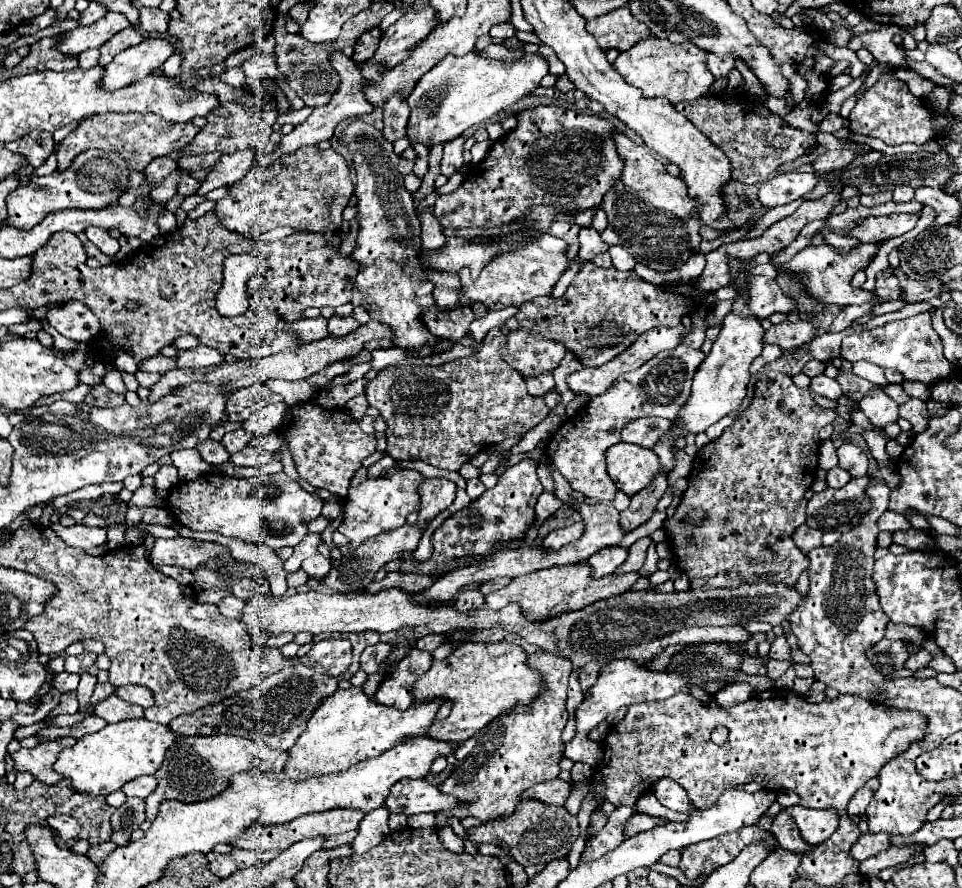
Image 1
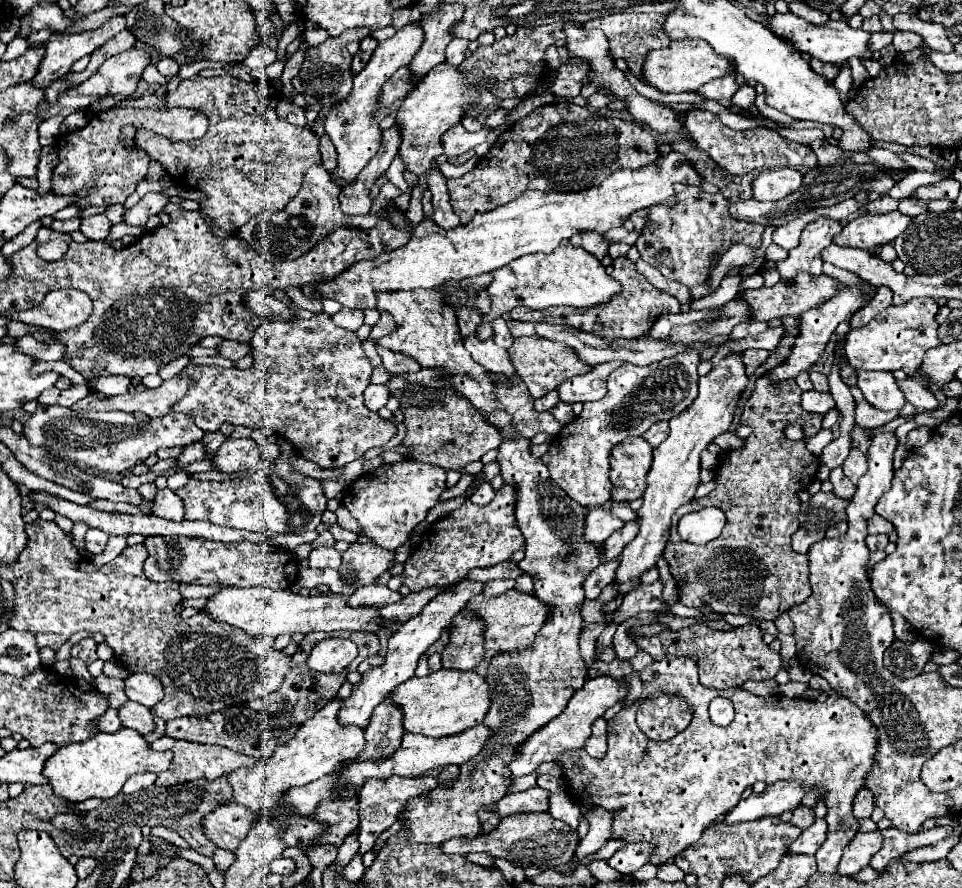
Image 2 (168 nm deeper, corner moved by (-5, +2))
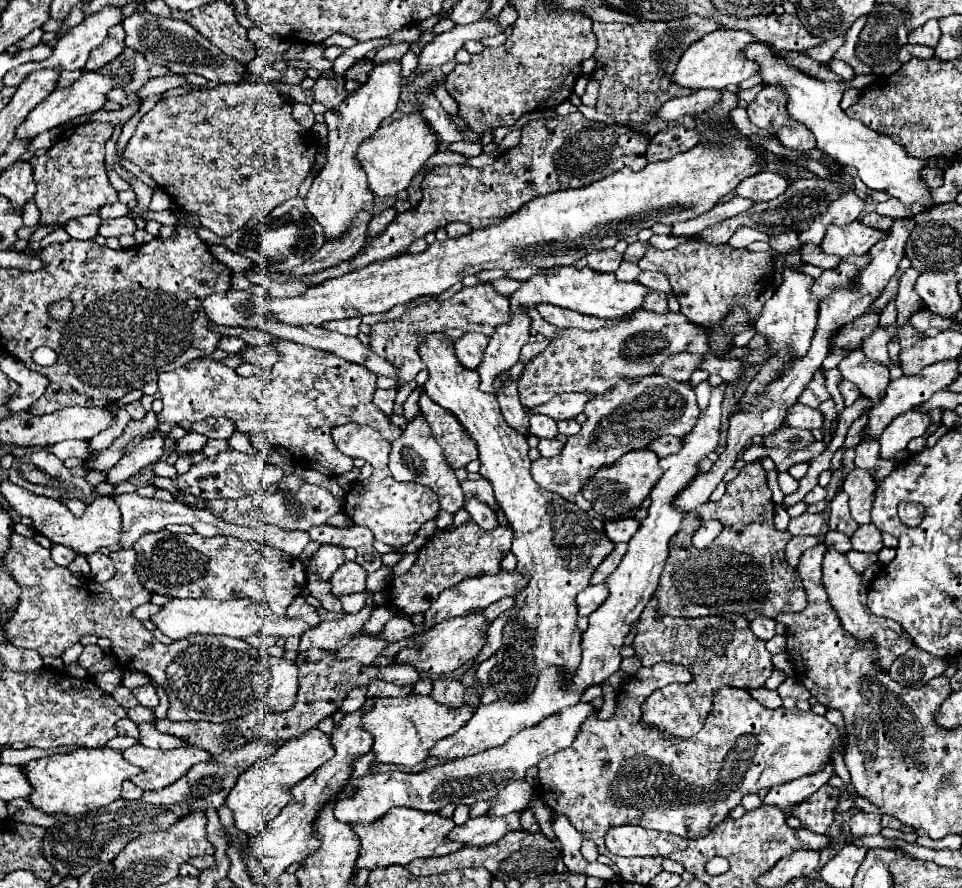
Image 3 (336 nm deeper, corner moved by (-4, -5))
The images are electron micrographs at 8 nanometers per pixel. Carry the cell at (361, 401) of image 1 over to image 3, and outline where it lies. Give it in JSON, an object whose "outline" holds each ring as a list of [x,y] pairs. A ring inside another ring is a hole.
{"outline":[[[376,389],[374,393],[374,405],[384,413],[384,415],[392,415],[392,407],[394,407],[394,397],[396,397],[396,389]]]}

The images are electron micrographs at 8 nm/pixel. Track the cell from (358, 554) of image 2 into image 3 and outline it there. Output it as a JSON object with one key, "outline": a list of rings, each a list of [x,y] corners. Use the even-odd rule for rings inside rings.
{"outline":[[[344,561],[342,567],[332,575],[332,593],[342,595],[342,593],[358,593],[364,591],[366,587],[366,569],[358,565],[356,561]]]}

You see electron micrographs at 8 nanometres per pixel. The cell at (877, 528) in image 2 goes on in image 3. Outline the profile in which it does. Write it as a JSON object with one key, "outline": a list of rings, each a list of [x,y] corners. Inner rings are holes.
{"outline":[[[872,523],[860,525],[856,529],[856,533],[852,535],[852,549],[856,551],[868,551],[868,553],[878,553],[884,545],[882,545],[882,533],[878,531],[878,527],[874,527]]]}

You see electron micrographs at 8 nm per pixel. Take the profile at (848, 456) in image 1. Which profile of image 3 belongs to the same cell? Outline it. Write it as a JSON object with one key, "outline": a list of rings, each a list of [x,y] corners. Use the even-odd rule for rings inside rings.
{"outline":[[[852,469],[842,483],[842,489],[850,497],[850,513],[856,523],[870,521],[870,507],[874,499],[874,483],[866,469]]]}

